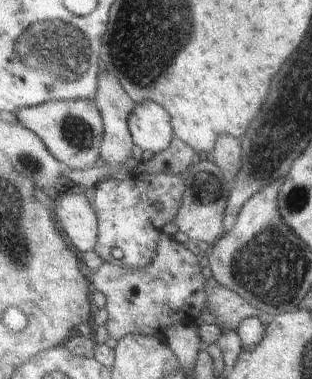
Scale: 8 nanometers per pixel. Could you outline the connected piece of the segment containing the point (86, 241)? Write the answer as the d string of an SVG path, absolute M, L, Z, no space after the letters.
M53 193L56 198L55 202L55 217L64 226L64 231L68 234L68 237L72 239L72 243L77 247L82 253L88 253L90 251L95 251L98 247L99 237L100 237L100 225L99 225L99 215L94 211L95 204L90 201L85 194L80 195L66 195L66 197L59 197L59 193Z

